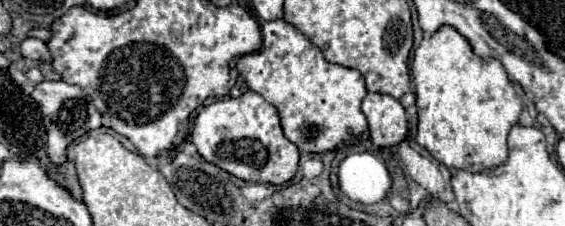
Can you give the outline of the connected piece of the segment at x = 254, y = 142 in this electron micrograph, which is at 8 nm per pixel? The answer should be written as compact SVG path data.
M252 90L244 92L240 98L222 98L202 106L194 120L190 140L204 160L246 182L280 186L290 182L298 170L300 152L284 136L276 108Z

